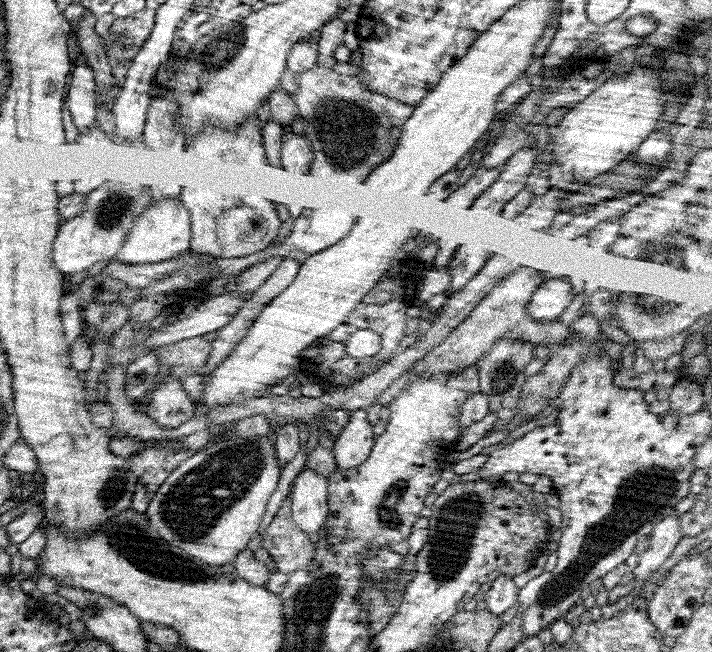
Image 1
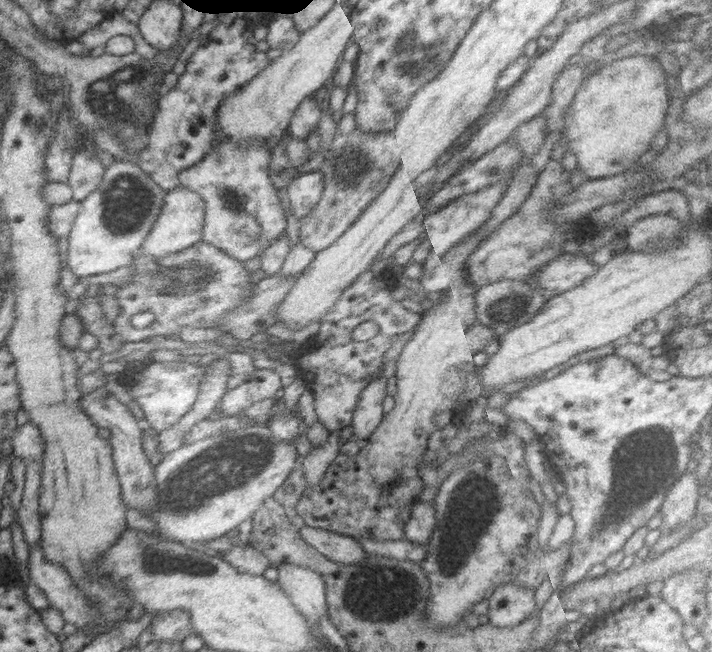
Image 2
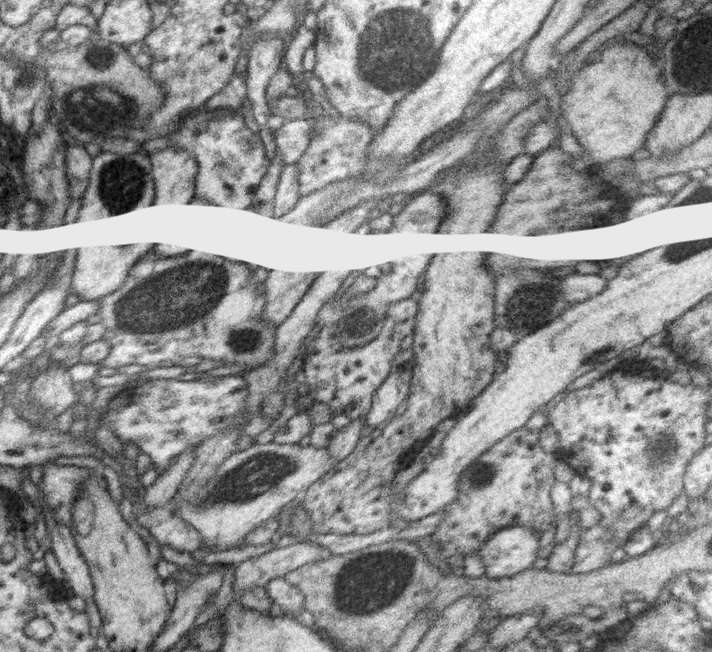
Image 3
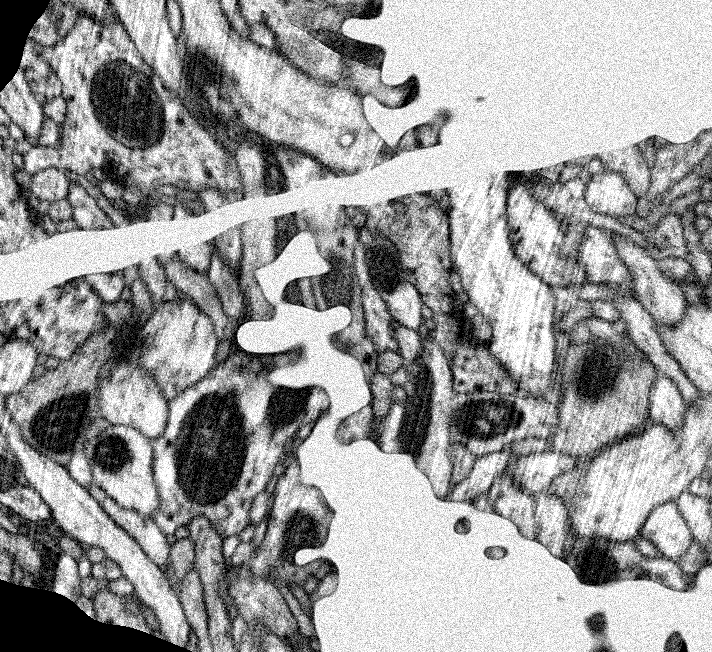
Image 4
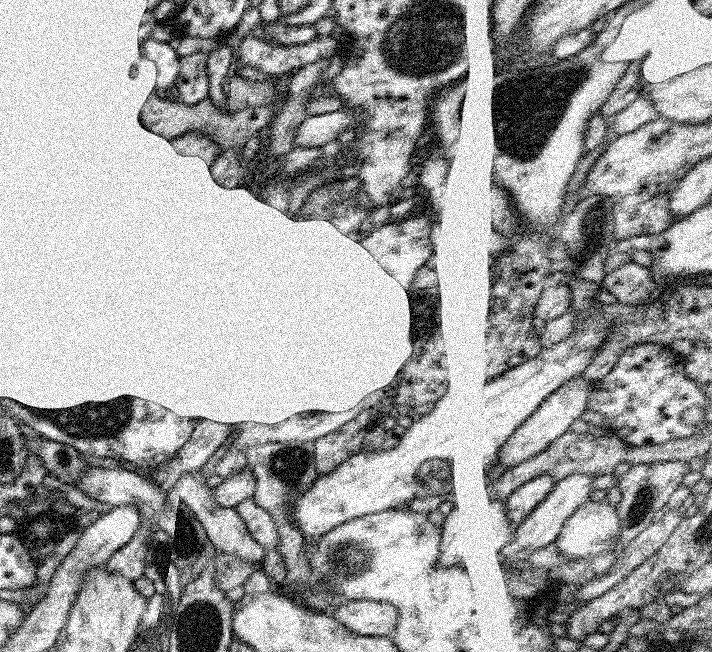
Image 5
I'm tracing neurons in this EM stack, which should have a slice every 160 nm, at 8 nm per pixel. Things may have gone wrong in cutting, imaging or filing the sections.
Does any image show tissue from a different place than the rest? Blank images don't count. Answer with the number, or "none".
none

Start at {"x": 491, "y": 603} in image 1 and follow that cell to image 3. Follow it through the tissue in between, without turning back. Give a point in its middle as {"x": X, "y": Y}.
{"x": 510, "y": 551}

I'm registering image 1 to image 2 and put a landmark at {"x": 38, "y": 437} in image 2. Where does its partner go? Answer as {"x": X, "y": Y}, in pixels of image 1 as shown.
{"x": 40, "y": 461}

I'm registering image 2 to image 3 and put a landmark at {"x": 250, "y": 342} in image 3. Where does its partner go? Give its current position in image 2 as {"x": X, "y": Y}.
{"x": 250, "y": 330}

